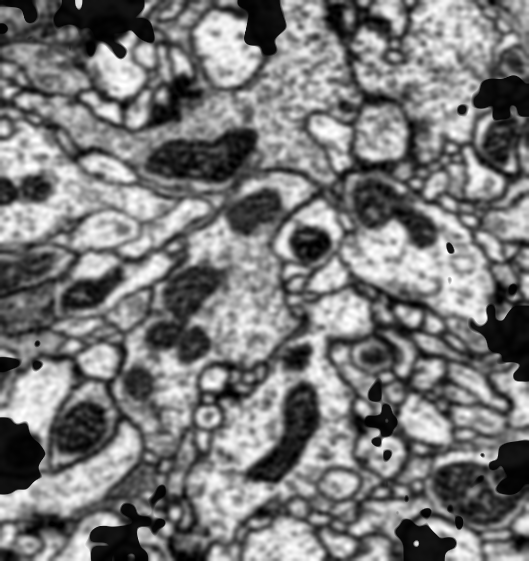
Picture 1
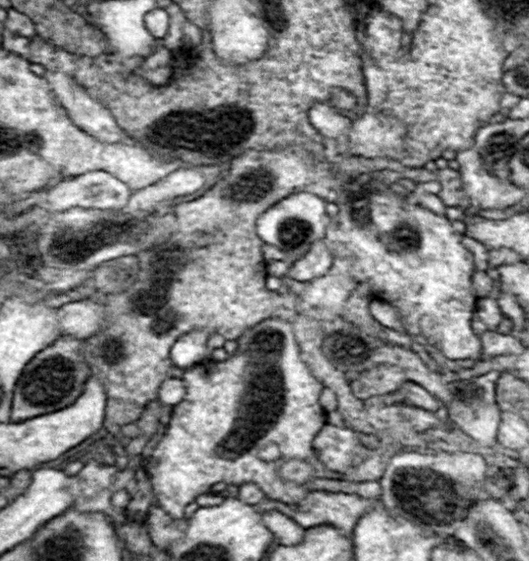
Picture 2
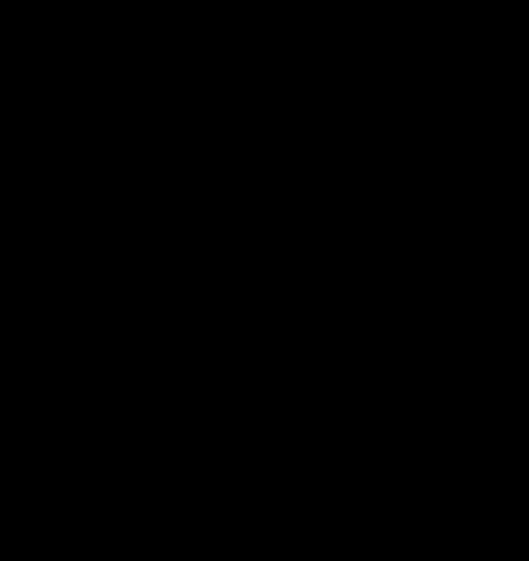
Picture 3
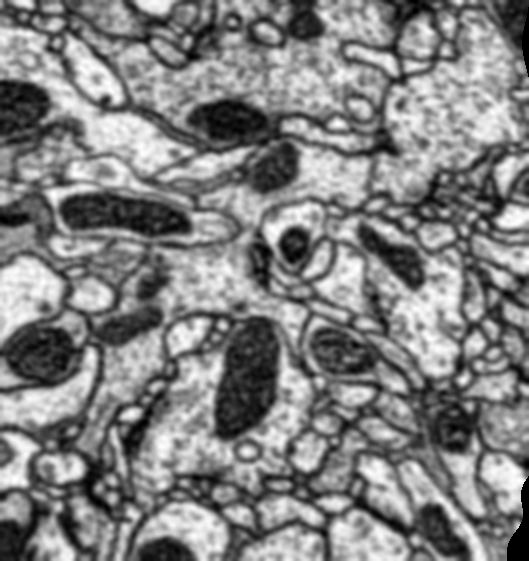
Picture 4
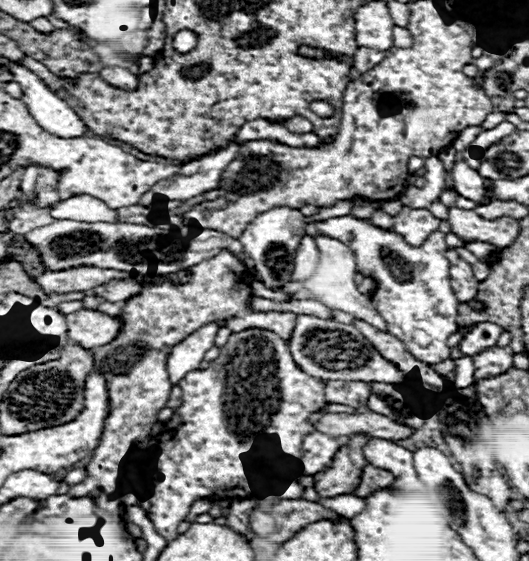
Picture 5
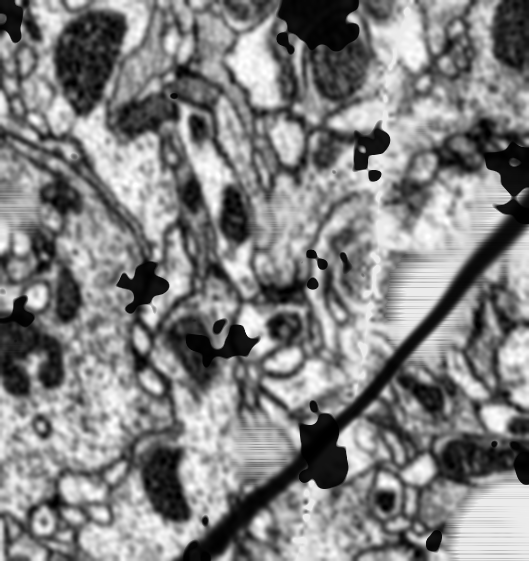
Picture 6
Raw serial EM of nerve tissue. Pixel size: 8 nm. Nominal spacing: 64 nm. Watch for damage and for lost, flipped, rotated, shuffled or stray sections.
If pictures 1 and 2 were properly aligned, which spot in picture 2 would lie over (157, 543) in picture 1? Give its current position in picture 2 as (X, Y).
(107, 508)

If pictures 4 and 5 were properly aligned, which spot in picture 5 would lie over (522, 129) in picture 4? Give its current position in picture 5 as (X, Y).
(486, 105)

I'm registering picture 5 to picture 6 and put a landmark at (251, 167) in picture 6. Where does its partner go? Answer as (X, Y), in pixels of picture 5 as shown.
(119, 282)

